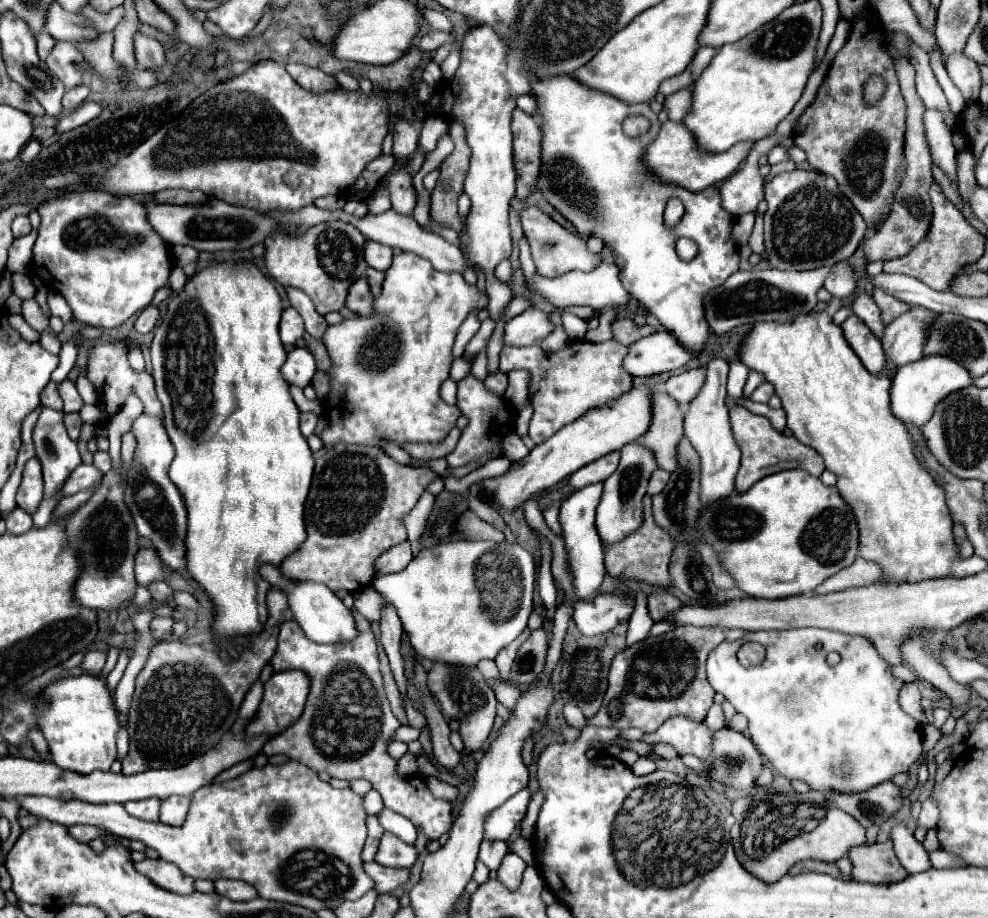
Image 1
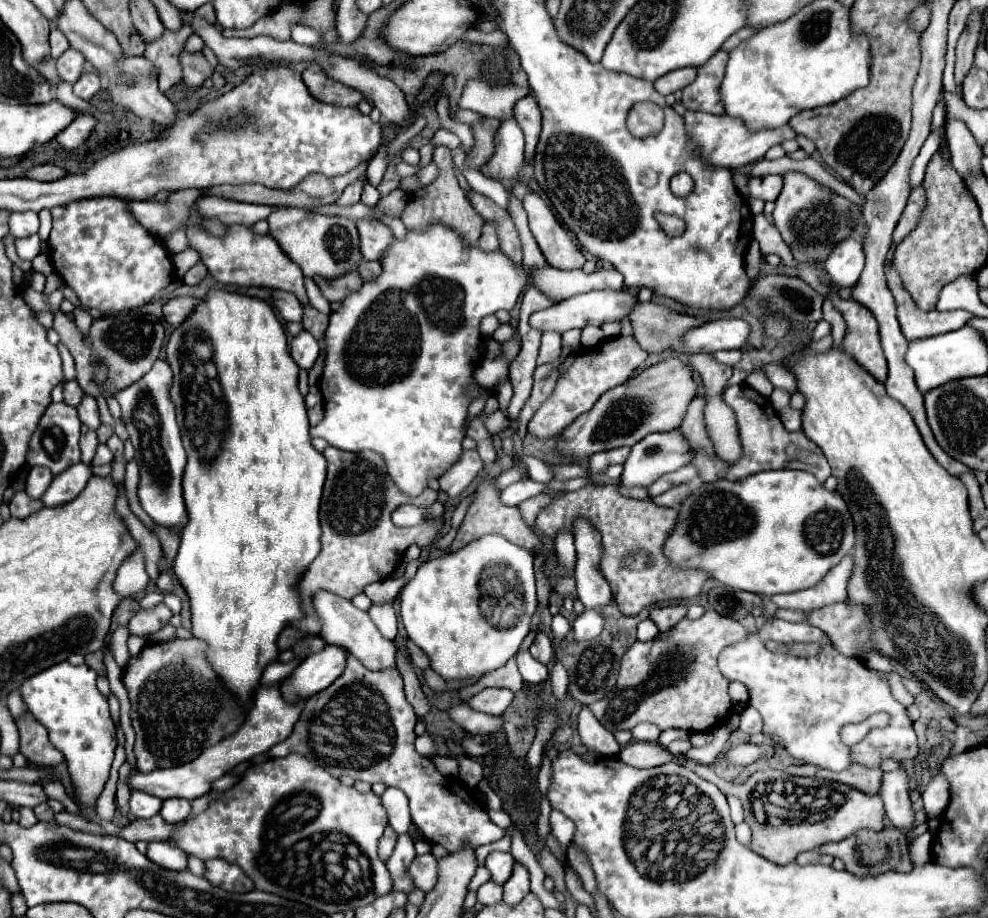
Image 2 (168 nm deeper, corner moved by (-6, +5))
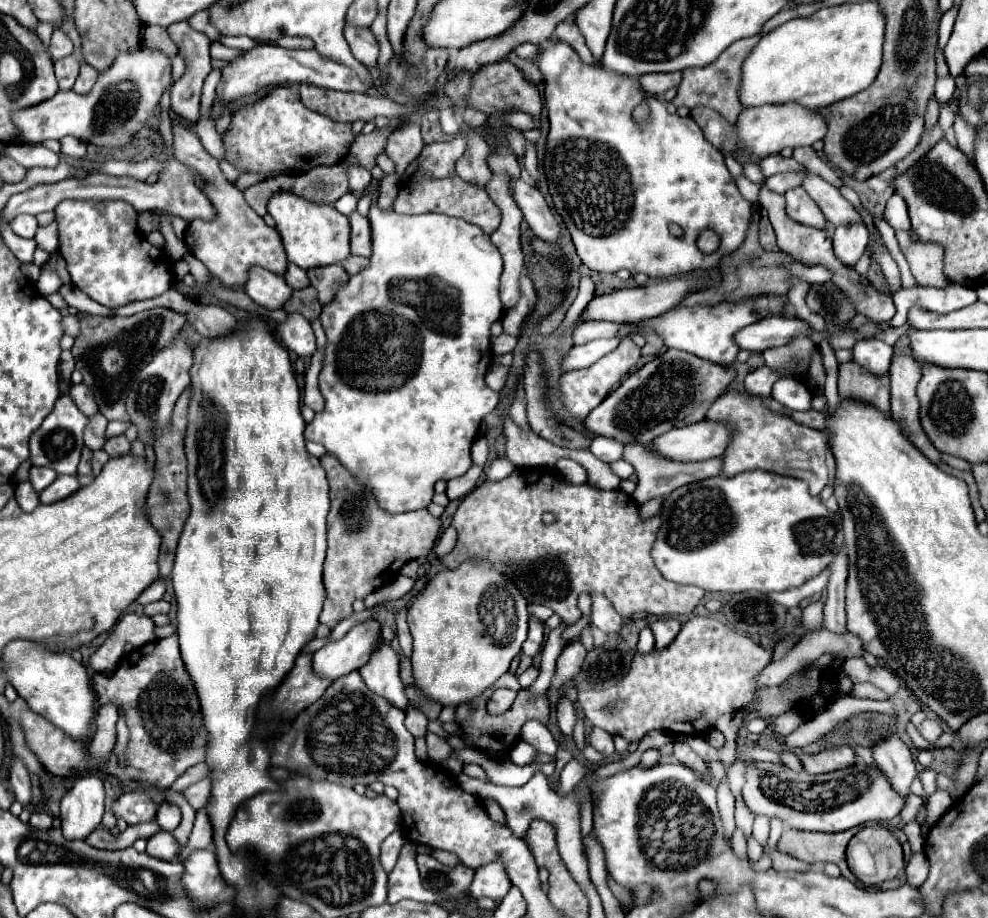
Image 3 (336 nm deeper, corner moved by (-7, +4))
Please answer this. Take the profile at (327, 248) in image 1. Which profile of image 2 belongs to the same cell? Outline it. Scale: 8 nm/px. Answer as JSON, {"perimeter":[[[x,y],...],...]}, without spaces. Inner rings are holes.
{"perimeter":[[[280,206],[268,216],[268,222],[270,234],[278,240],[280,248],[302,268],[304,276],[312,278],[320,274],[326,278],[336,278],[344,272],[356,270],[356,264],[362,260],[356,224],[344,216],[318,216],[318,212]]]}

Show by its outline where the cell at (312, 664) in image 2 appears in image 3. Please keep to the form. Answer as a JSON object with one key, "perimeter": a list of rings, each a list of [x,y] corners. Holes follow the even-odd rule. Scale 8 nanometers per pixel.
{"perimeter":[[[375,619],[355,625],[343,639],[331,641],[313,655],[313,671],[329,681],[335,681],[369,661],[379,637]]]}

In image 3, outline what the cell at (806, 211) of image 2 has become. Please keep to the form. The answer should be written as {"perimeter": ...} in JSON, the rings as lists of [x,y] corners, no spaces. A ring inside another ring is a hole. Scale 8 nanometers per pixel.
{"perimeter":[[[803,187],[789,189],[785,193],[785,199],[787,199],[789,219],[815,229],[825,229],[825,217],[821,209],[815,205],[815,201],[811,201],[811,197],[807,197],[807,191]]]}

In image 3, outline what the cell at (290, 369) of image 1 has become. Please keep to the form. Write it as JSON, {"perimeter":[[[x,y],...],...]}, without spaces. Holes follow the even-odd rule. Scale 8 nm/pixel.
{"perimeter":[[[289,315],[285,323],[275,327],[275,335],[277,333],[281,343],[299,357],[311,357],[315,353],[315,335],[303,315]]]}

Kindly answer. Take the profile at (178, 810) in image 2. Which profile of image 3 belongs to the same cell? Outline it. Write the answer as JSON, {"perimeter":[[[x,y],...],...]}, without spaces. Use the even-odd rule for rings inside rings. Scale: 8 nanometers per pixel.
{"perimeter":[[[161,803],[157,809],[155,821],[161,825],[163,831],[173,831],[181,823],[181,811],[177,805],[171,803]]]}

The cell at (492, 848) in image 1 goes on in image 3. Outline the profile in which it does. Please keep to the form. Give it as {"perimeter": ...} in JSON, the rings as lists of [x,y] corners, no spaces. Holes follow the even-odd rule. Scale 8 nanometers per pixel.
{"perimeter":[[[489,861],[475,871],[475,879],[469,887],[469,893],[477,897],[503,899],[511,889],[511,881],[507,877],[503,861]]]}

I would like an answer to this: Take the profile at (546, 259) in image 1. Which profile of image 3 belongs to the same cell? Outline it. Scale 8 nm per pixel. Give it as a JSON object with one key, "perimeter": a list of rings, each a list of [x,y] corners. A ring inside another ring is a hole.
{"perimeter":[[[517,179],[513,183],[513,197],[519,209],[523,211],[523,219],[527,221],[533,235],[547,243],[557,243],[561,237],[561,227],[555,221],[541,191],[537,187],[527,185],[523,179]]]}

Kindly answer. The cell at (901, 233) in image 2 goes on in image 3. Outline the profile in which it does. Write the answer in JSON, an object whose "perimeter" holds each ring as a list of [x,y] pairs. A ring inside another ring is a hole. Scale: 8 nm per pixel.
{"perimeter":[[[897,231],[897,239],[919,285],[936,288],[947,286],[949,281],[943,273],[944,250],[941,246],[911,240],[909,231]]]}

